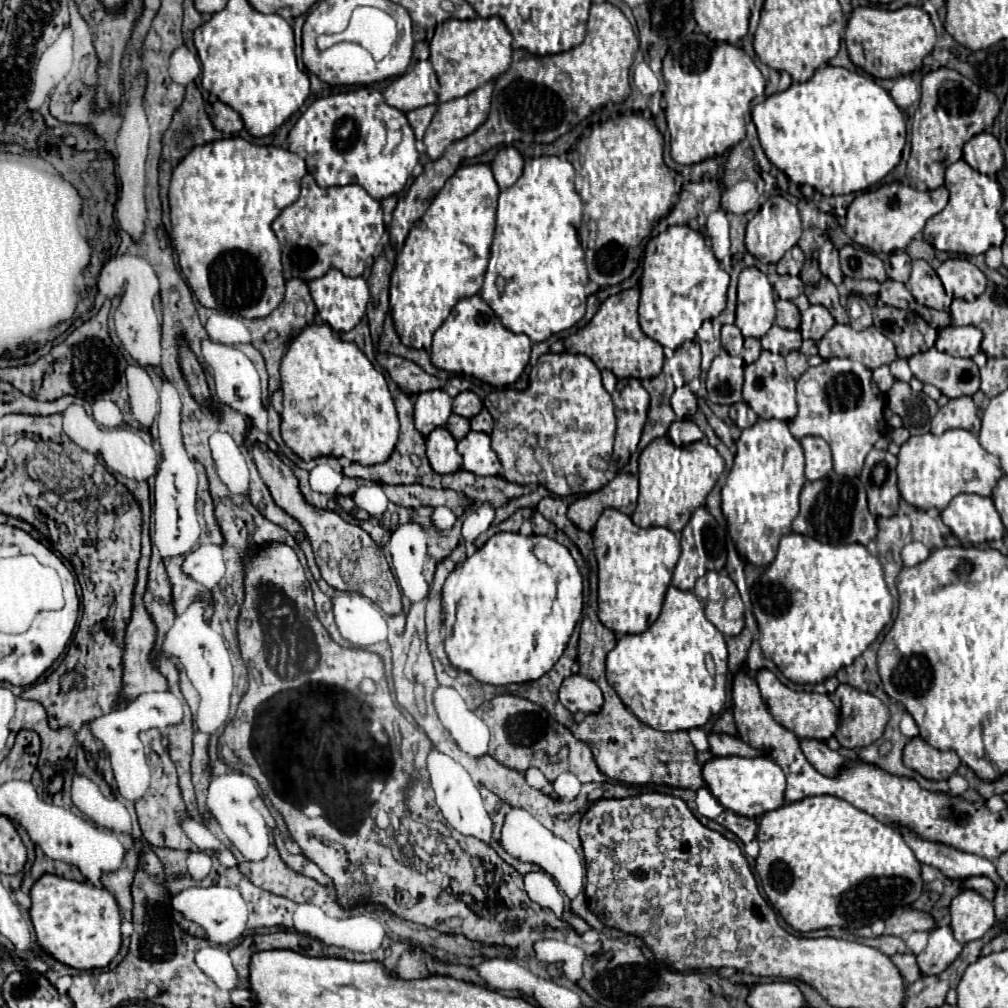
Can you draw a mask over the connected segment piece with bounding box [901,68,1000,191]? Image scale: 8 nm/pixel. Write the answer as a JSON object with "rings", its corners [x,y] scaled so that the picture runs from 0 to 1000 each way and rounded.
{"rings":[[[931,67],[927,71],[921,71],[915,77],[915,99],[906,116],[904,151],[899,173],[894,180],[914,189],[935,185],[938,165],[953,157],[954,152],[950,151],[954,151],[960,139],[984,125],[990,111],[992,101],[988,93],[982,89],[972,89],[970,83],[950,73],[948,69]]]}

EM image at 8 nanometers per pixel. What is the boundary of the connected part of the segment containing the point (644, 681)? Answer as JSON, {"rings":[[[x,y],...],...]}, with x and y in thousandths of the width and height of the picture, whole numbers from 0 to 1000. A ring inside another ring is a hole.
{"rings":[[[665,581],[661,587],[653,615],[637,629],[615,631],[611,641],[605,645],[601,653],[603,679],[611,685],[619,700],[625,702],[627,708],[637,718],[659,726],[692,722],[698,720],[706,710],[710,710],[720,696],[720,667],[722,667],[722,643],[718,631],[710,625],[708,619],[702,617],[694,595],[687,587],[679,587],[669,581]],[[700,649],[704,649],[710,659],[708,671],[700,665]]]}

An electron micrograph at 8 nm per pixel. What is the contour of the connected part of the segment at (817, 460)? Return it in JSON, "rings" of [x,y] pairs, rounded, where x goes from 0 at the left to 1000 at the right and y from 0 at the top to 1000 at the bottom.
{"rings":[[[800,433],[794,437],[800,452],[800,474],[813,476],[825,466],[825,450],[815,435]]]}

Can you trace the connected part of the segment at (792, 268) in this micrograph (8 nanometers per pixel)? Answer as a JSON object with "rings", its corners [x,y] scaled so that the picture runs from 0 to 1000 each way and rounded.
{"rings":[[[791,243],[788,244],[786,247],[782,248],[770,262],[772,272],[792,274],[798,261],[798,257],[799,255],[796,248]]]}

